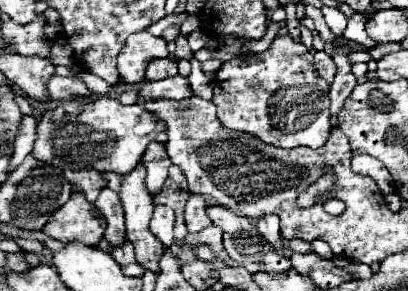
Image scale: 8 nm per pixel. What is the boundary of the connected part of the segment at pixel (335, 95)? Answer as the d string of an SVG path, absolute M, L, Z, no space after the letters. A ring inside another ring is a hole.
M335 39L333 45L337 47L337 53L333 53L333 61L337 65L337 75L335 75L335 81L331 85L331 91L329 91L329 99L331 99L331 113L339 113L345 99L351 95L353 87L357 85L357 79L355 75L351 73L351 61L347 59L347 55L355 49L351 49L347 43L343 43L341 39Z

